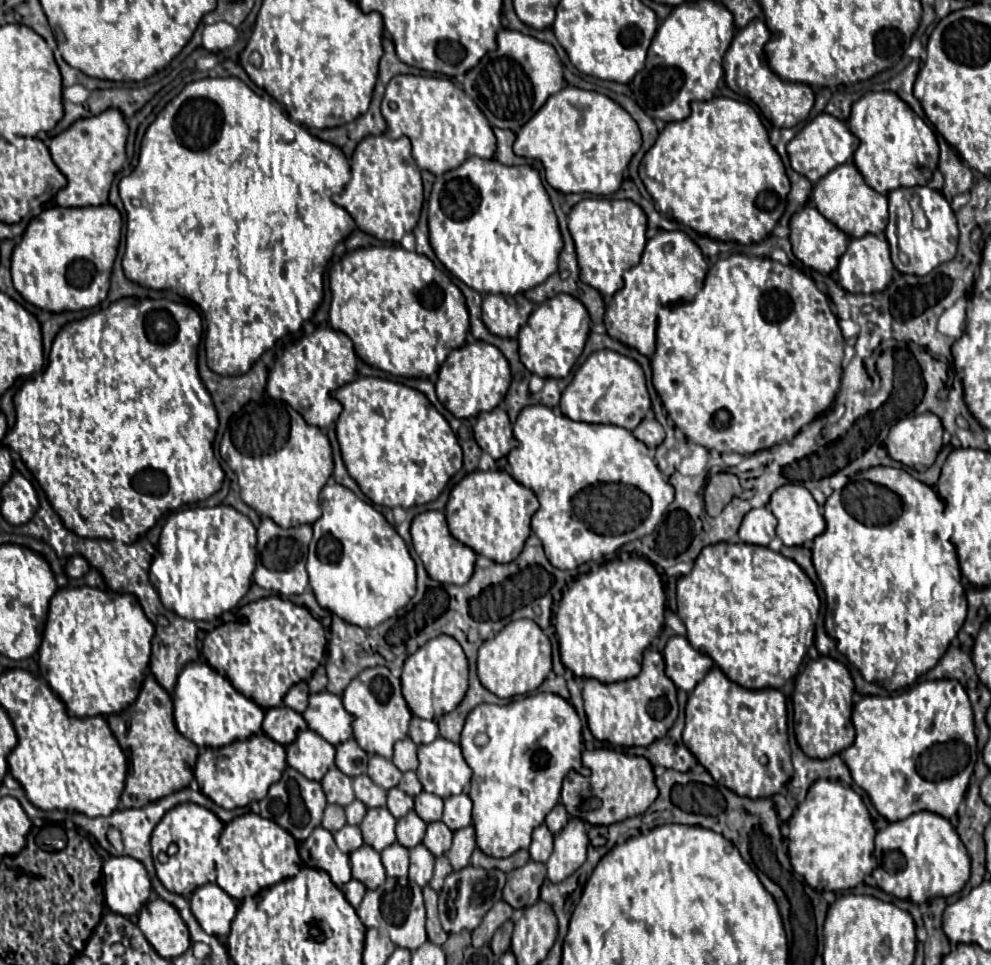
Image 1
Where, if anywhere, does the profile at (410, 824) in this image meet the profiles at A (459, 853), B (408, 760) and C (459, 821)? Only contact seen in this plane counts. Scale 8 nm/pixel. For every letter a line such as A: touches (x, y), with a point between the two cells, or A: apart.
A: apart
B: apart
C: apart

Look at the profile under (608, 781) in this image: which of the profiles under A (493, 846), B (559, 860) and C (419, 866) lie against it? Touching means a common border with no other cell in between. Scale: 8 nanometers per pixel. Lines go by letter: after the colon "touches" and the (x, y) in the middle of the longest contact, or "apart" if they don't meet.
A: touches (563, 781)
B: touches (578, 819)
C: apart

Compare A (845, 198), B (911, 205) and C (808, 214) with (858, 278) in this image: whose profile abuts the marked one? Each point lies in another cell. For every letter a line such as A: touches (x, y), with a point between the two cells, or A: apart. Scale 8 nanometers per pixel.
A: touches (867, 234)
B: touches (890, 253)
C: touches (841, 255)

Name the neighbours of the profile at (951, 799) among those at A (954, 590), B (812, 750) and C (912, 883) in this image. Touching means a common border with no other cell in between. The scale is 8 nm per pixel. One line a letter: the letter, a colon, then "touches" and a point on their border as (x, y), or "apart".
A: touches (907, 687)
B: touches (854, 728)
C: touches (921, 810)

